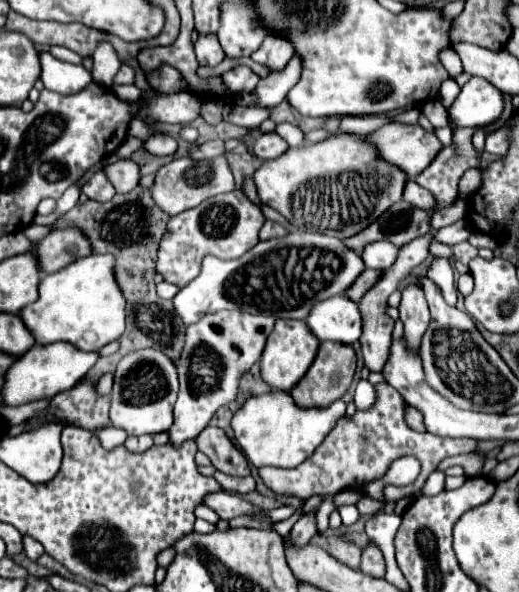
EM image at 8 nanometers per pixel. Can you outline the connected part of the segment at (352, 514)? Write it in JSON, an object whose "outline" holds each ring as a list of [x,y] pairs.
{"outline":[[[339,506],[339,514],[341,514],[341,520],[345,526],[355,524],[359,518],[359,510],[355,506]]]}

